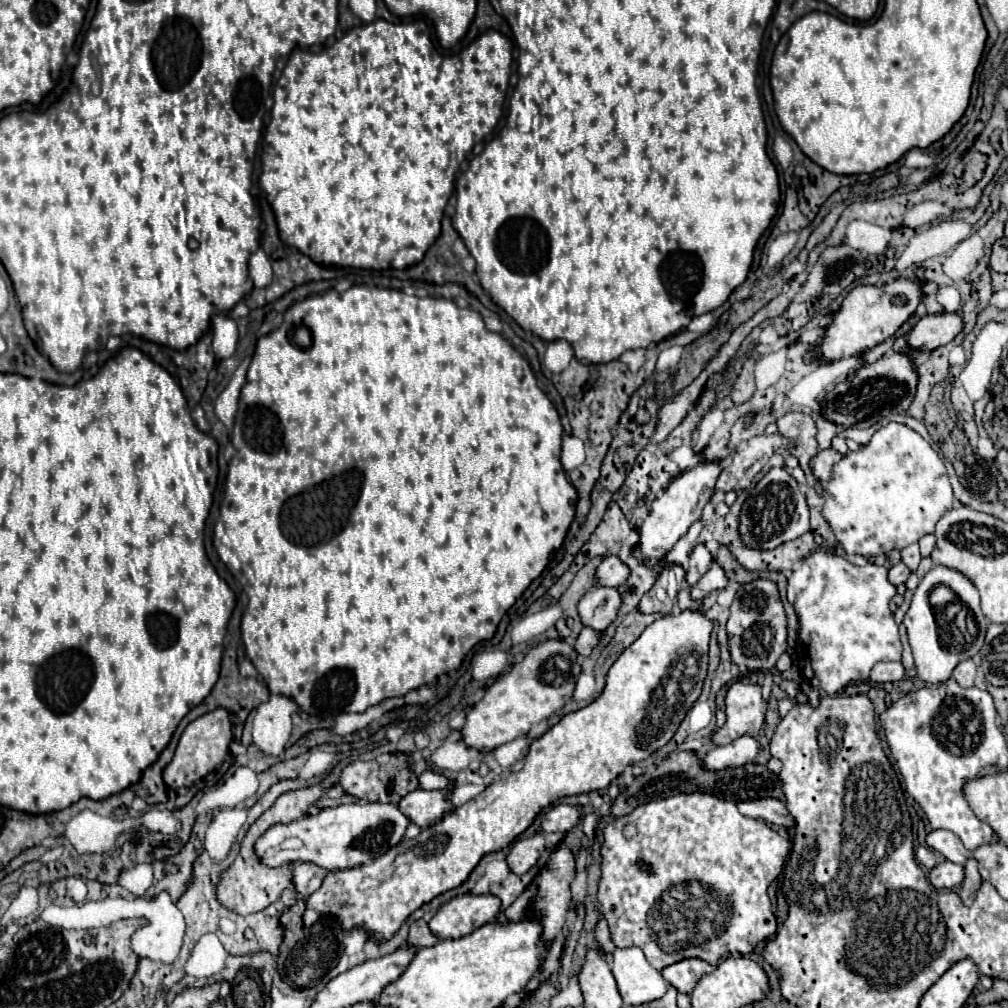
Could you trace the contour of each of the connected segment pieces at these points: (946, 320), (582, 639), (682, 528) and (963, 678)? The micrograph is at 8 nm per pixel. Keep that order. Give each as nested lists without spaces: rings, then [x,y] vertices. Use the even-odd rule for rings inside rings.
[[[936,313],[922,317],[910,331],[910,347],[932,351],[950,343],[958,333],[962,333],[964,321],[960,313]]]
[[[584,627],[578,641],[576,641],[576,651],[582,655],[582,657],[588,657],[592,653],[592,649],[600,643],[602,635],[598,631],[594,631],[592,627]]]
[[[706,461],[696,465],[694,469],[678,475],[676,479],[670,481],[670,485],[660,493],[654,503],[652,511],[646,517],[646,521],[640,525],[640,543],[638,551],[642,551],[646,561],[660,561],[672,547],[674,543],[688,531],[688,527],[702,517],[704,507],[710,503],[716,487],[716,479],[722,473],[720,461]]]
[[[966,659],[966,661],[962,661],[962,663],[956,665],[952,677],[956,679],[956,683],[960,687],[972,687],[974,685],[974,679],[976,679],[976,671],[978,671],[976,663],[972,659]]]

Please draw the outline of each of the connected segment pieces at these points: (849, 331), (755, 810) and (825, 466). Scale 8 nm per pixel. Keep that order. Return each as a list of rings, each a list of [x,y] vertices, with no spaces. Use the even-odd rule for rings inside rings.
[[[894,279],[886,285],[880,287],[856,287],[848,293],[848,297],[844,299],[842,307],[834,313],[832,323],[828,325],[826,337],[822,339],[822,355],[826,355],[824,359],[828,361],[838,361],[850,355],[860,355],[872,347],[876,347],[878,343],[882,343],[884,339],[892,337],[902,323],[914,315],[918,303],[922,301],[924,293],[922,293],[922,281],[918,279]]]
[[[756,799],[756,801],[748,801],[748,803],[738,803],[738,809],[746,817],[762,819],[766,823],[780,825],[786,829],[794,827],[794,817],[788,813],[786,805],[778,799]]]
[[[826,449],[826,451],[820,451],[812,461],[812,473],[822,481],[822,483],[828,483],[832,479],[832,467],[842,459],[844,455],[838,453],[836,449]]]

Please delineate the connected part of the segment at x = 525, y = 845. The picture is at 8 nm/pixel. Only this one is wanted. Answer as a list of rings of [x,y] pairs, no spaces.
[[[541,830],[531,837],[520,837],[521,835],[514,841],[514,845],[506,857],[510,871],[516,875],[528,873],[546,849],[546,839]]]

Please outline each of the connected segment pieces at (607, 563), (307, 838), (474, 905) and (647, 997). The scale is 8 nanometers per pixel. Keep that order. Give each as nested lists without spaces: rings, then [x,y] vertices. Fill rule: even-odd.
[[[608,555],[596,569],[596,577],[600,581],[600,585],[608,585],[608,587],[620,587],[628,577],[630,577],[630,569],[628,565],[616,557],[616,555]]]
[[[360,801],[352,805],[338,805],[322,809],[318,815],[308,815],[286,825],[278,823],[276,827],[270,827],[256,841],[256,853],[268,867],[312,861],[328,871],[348,869],[360,863],[370,863],[376,855],[380,855],[380,851],[386,851],[392,843],[398,843],[408,825],[410,819],[394,803],[384,805]]]
[[[464,893],[452,897],[438,909],[434,919],[428,923],[432,933],[440,939],[458,939],[474,929],[494,921],[500,913],[500,899],[496,895],[472,895]]]
[[[638,947],[616,949],[612,973],[624,1005],[642,1005],[664,997],[668,991],[668,983],[662,973],[648,963]]]

